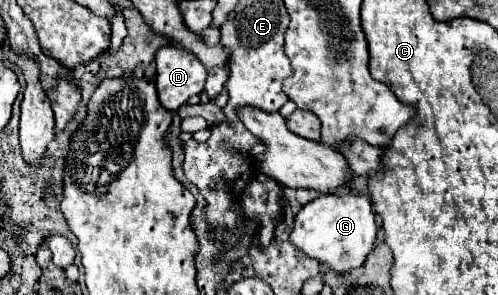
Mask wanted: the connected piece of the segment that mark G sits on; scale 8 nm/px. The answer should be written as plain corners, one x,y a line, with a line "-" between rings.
327,193
301,207
289,239
299,251
329,265
335,273
347,273
365,263
375,237
377,225
369,197
355,193

